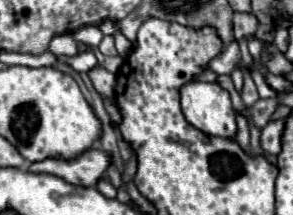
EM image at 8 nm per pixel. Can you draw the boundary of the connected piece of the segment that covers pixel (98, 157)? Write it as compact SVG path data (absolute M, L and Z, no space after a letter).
M88 149L82 153L82 157L78 157L78 161L40 161L32 163L30 171L50 173L80 187L96 187L98 181L106 175L110 163L110 153L102 149Z

